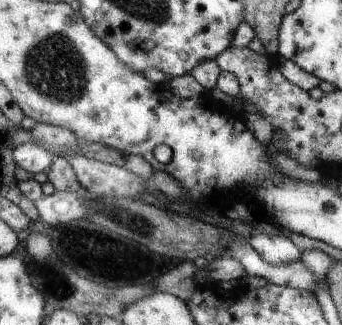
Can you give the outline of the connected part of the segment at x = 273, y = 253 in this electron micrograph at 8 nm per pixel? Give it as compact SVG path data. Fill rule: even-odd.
M257 235L249 239L248 243L270 265L288 265L301 261L301 250L289 238Z

